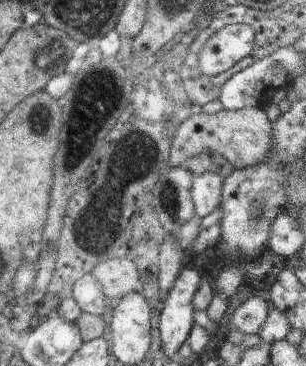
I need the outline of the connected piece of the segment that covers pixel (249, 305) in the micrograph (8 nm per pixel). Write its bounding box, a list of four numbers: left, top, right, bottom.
[229,296,272,335]

